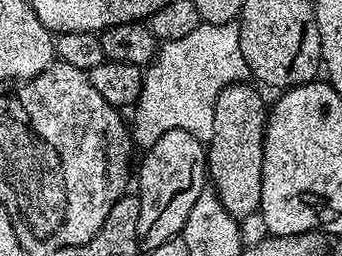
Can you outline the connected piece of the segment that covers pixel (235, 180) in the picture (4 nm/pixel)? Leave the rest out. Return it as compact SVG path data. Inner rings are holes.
M247 83L229 85L217 95L213 137L205 145L206 176L221 203L225 203L225 211L237 219L258 213L261 203L263 132L269 109L266 104L263 106L260 90L249 86Z

